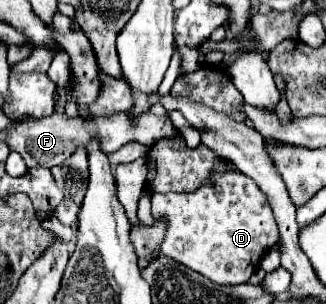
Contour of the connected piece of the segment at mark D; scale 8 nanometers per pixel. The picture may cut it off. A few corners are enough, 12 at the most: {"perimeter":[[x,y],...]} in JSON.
{"perimeter":[[239,170],[151,194],[161,254],[243,284],[277,244],[265,194]]}

